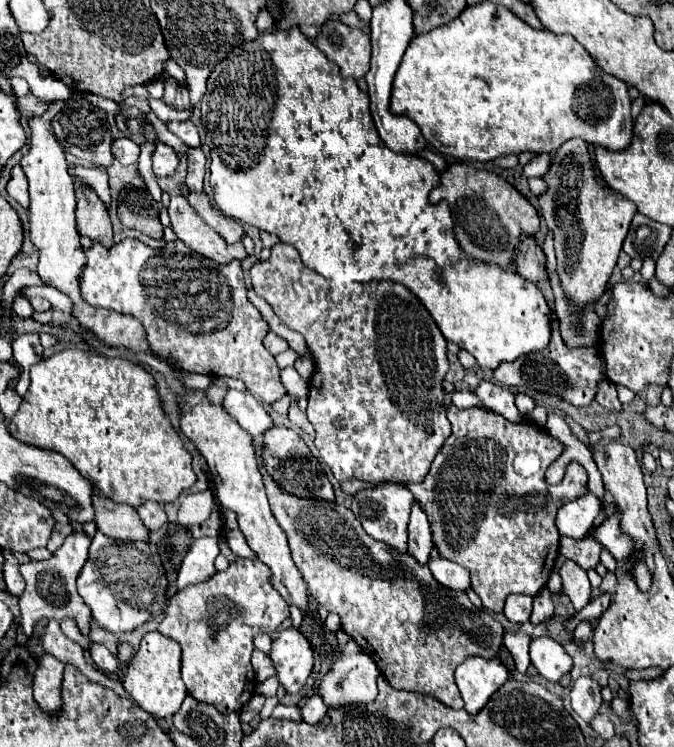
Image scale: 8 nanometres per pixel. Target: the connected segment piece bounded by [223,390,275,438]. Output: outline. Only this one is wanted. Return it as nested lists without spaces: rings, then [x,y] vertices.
[[[229,390],[223,400],[223,408],[253,438],[263,436],[267,430],[275,426],[267,410],[249,392]]]

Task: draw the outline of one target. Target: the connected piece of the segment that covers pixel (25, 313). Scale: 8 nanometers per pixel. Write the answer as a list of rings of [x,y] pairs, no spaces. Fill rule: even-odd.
[[[17,294],[13,302],[13,311],[22,318],[30,318],[34,309],[26,298]]]

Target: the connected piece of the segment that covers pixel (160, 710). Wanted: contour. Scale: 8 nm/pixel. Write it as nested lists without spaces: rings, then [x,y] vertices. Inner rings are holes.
[[[147,632],[141,640],[139,650],[135,652],[125,678],[123,678],[123,688],[131,694],[131,698],[147,710],[155,718],[171,718],[179,708],[181,702],[187,696],[185,684],[179,674],[181,666],[181,646],[175,640],[169,640],[167,636],[159,632]]]

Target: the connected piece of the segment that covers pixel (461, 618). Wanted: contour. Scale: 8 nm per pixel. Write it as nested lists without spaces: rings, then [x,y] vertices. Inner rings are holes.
[[[255,442],[253,446],[255,446],[259,470],[263,474],[263,482],[267,488],[271,512],[289,538],[293,562],[299,568],[303,580],[307,582],[309,594],[315,598],[315,602],[323,606],[327,612],[339,614],[341,628],[359,644],[359,648],[367,656],[375,660],[381,674],[389,680],[389,684],[395,690],[417,692],[423,696],[431,696],[449,708],[463,708],[459,688],[453,680],[453,672],[467,656],[479,654],[485,658],[495,658],[503,644],[501,624],[493,620],[489,612],[481,612],[477,606],[473,606],[465,592],[449,590],[437,584],[429,568],[425,564],[419,564],[407,552],[403,554],[371,538],[349,508],[333,502],[325,502],[323,506],[325,510],[309,512],[309,508],[313,506],[313,500],[291,496],[281,486],[277,486],[273,478],[269,476],[269,472],[265,470],[265,460],[263,460],[265,444]]]

